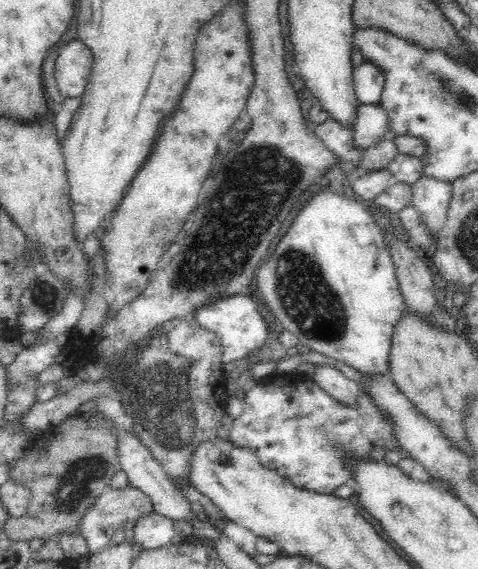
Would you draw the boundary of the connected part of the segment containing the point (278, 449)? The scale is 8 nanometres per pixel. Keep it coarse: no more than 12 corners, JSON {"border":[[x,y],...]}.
{"border":[[266,376],[228,441],[300,489],[351,483],[345,454],[400,449],[371,396]]}

